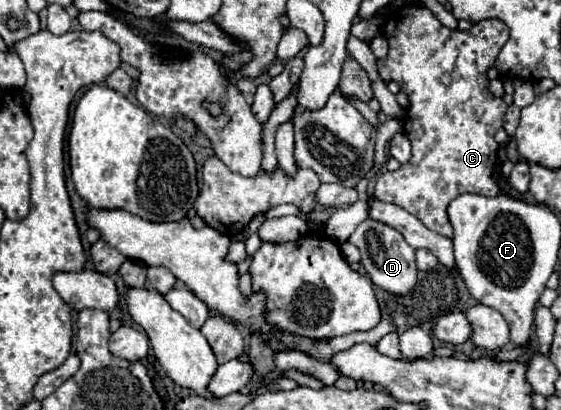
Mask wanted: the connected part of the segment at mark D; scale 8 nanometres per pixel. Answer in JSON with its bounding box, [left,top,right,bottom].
[348,219,418,295]

